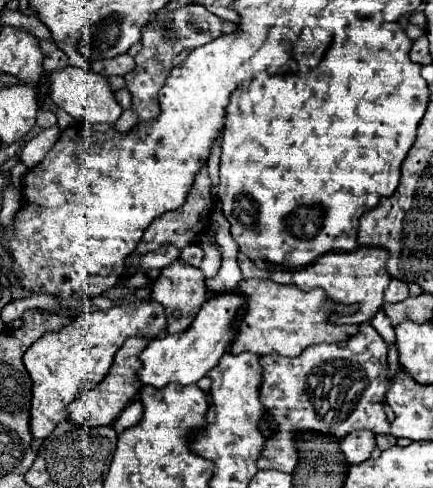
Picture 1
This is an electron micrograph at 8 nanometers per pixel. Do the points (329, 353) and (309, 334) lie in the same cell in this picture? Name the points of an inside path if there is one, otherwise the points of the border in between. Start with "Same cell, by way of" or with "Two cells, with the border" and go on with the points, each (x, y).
Two cells, with the border (259, 356), (274, 353), (286, 357), (298, 356), (305, 348), (317, 344), (347, 340), (347, 338), (354, 336), (358, 332), (359, 325)

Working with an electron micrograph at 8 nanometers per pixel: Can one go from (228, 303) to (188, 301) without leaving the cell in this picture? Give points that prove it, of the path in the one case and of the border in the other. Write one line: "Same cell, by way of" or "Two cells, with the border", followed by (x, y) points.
Two cells, with the border (165, 334), (175, 335), (186, 332), (191, 327), (192, 321), (195, 321), (197, 314), (199, 314), (203, 304), (208, 300), (209, 295)

